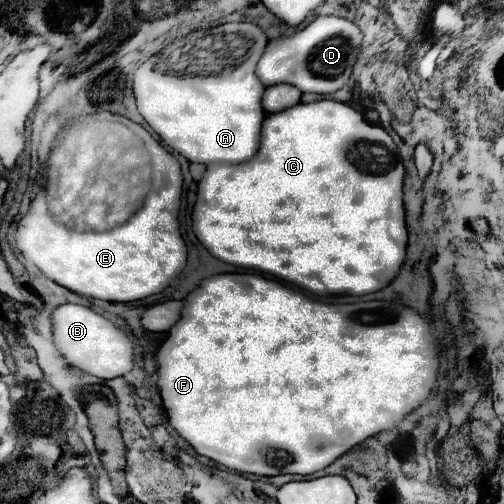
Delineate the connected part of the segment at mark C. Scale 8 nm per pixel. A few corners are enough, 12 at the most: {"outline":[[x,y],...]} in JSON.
{"outline":[[349,104],[267,114],[193,232],[319,296],[405,262],[403,158]]}

